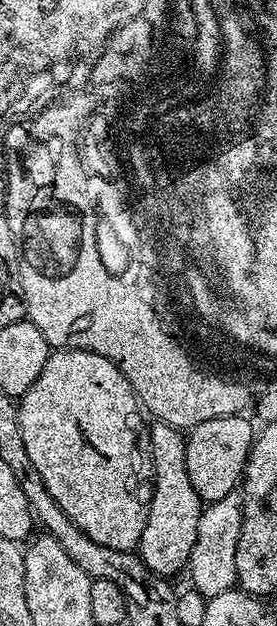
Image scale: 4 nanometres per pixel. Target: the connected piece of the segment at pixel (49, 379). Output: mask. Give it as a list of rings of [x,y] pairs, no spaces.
[[[58,348],[51,353],[39,378],[20,398],[17,407],[24,448],[28,448],[36,472],[40,472],[48,492],[52,492],[52,500],[64,508],[66,518],[74,521],[75,528],[87,534],[91,542],[133,551],[148,520],[152,486],[149,481],[142,482],[144,450],[138,447],[138,441],[144,438],[144,414],[124,372],[96,352]]]

